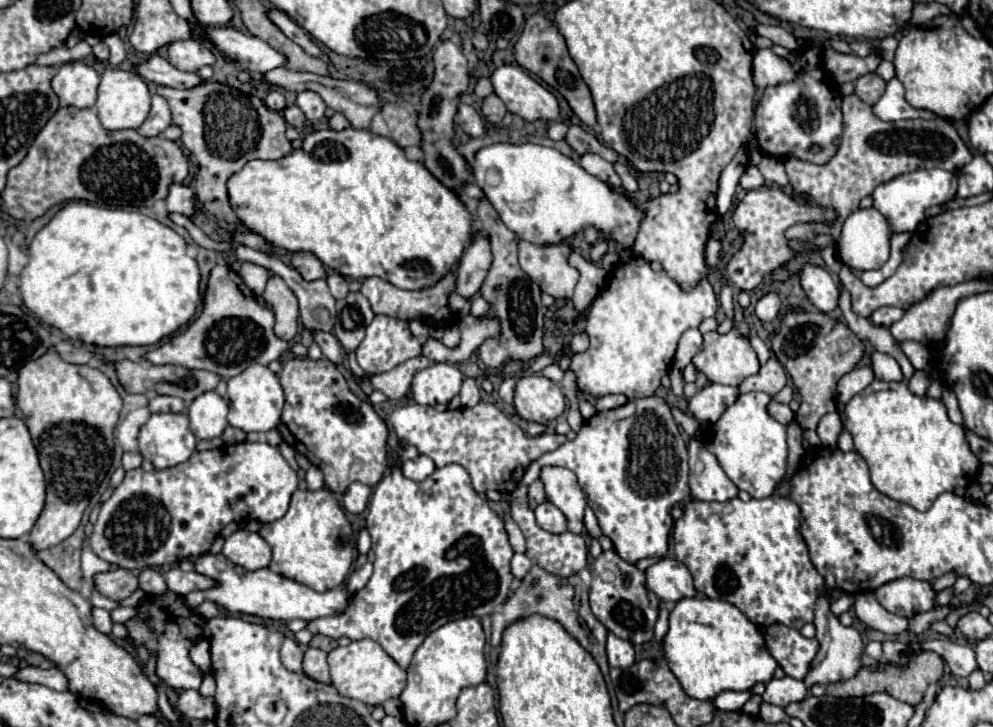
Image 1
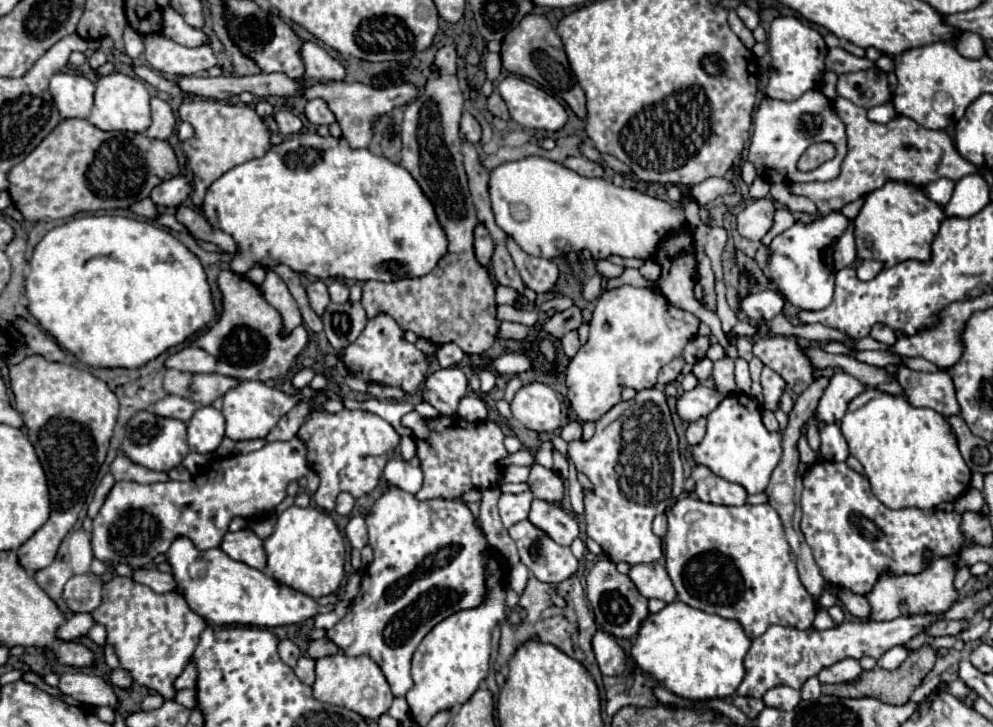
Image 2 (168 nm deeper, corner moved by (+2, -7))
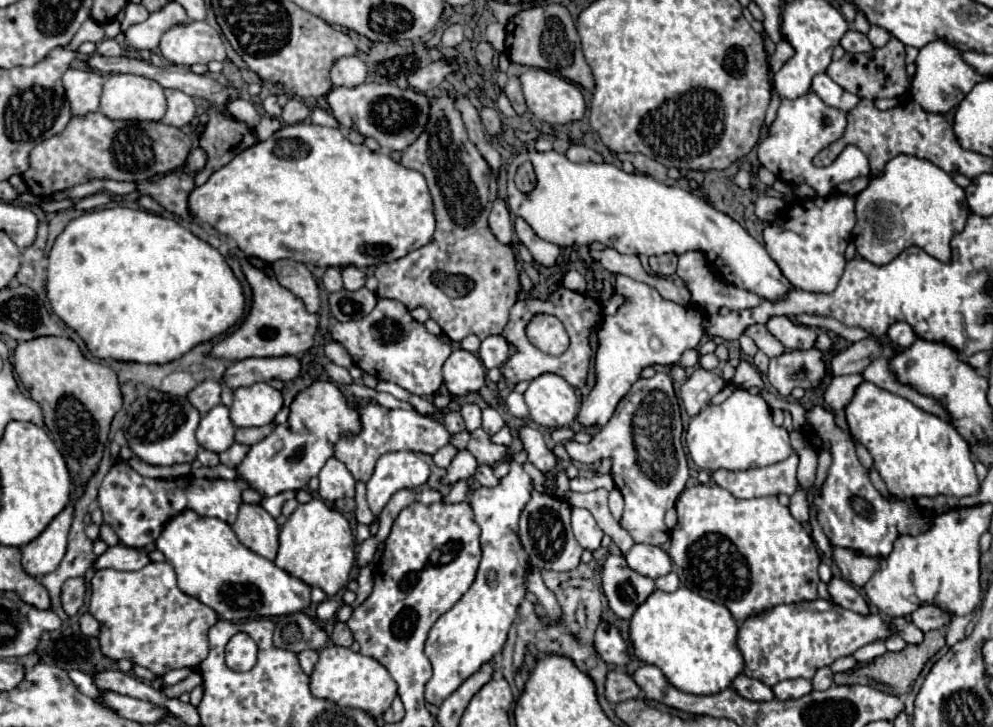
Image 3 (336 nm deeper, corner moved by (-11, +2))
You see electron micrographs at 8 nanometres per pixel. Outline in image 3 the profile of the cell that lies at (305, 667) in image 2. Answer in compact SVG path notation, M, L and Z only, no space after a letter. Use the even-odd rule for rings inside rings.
M306 649L306 651L300 651L298 653L298 661L300 661L300 667L306 675L310 675L310 671L314 669L314 663L318 661L318 653L312 651L312 649Z

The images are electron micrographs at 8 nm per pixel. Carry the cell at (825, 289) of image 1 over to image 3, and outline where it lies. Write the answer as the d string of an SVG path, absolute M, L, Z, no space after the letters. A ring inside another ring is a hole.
M834 193L828 197L792 201L764 227L764 247L796 289L834 291L846 265L844 249L850 243L854 223L856 215L852 195Z

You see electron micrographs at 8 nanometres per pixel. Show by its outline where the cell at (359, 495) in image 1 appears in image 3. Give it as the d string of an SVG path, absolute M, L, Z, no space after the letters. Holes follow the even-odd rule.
M336 457L326 461L318 479L320 479L318 493L324 501L354 498L354 483L356 481L350 475L350 471L344 467L344 463L338 461Z

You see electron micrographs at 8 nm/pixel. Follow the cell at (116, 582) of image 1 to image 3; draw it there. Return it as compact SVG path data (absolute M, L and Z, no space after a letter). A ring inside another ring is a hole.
M74 577L74 579L68 579L64 585L62 585L62 607L66 611L66 615L76 615L76 611L82 607L84 603L84 595L86 595L86 581L82 577Z

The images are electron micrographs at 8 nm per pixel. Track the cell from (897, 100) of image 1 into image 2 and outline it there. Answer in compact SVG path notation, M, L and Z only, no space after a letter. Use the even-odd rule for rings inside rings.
M885 102L885 104L869 110L869 120L877 122L877 124L887 124L887 122L893 120L895 116L897 116L897 112L895 112L895 108L893 108L891 102Z

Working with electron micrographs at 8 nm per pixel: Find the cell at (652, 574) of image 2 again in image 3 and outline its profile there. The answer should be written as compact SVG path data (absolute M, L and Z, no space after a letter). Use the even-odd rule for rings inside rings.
M634 543L624 557L626 557L630 569L634 569L640 575L646 575L650 579L658 579L672 571L672 563L670 563L670 557L666 555L666 551L660 547L654 547L654 545Z

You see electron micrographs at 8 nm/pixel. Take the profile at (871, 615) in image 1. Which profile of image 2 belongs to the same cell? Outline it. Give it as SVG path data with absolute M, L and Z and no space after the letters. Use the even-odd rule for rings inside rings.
M843 588L843 590L839 590L839 600L841 600L841 604L851 612L851 616L855 616L855 618L859 618L859 620L869 620L869 616L871 616L871 606L869 606L869 602L867 602L865 596L853 594L853 592L849 592L847 588Z

